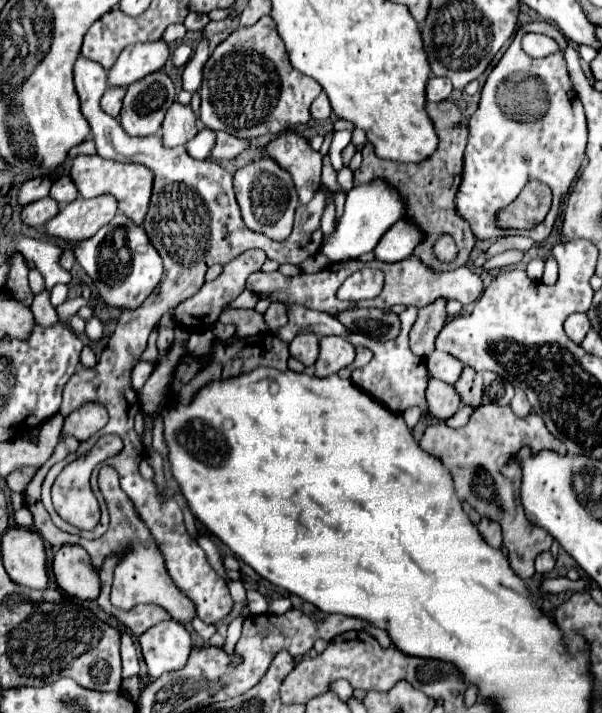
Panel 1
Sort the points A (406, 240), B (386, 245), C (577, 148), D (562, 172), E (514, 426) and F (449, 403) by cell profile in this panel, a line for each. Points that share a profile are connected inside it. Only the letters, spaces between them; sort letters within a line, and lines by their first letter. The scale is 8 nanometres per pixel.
A B
C D
E
F

